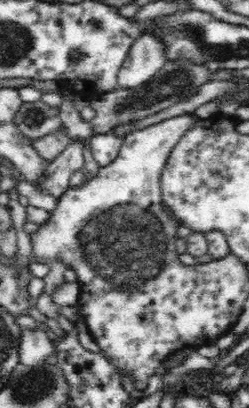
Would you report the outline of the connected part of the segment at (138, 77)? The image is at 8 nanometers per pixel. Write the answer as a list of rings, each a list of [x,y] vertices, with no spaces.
[[[142,34],[116,76],[119,88],[133,89],[146,83],[165,64],[163,53],[160,42]]]

